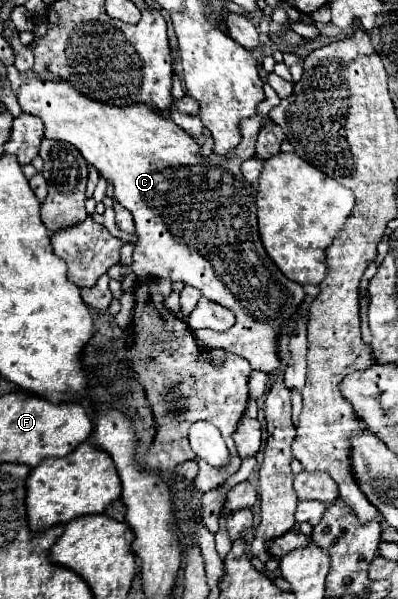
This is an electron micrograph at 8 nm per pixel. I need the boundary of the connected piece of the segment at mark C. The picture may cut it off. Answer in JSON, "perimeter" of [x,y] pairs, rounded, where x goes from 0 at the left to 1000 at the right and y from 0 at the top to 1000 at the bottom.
{"perimeter":[[[73,129],[73,132],[48,145],[48,152],[43,152],[43,169],[48,169],[58,189],[88,192],[88,195],[98,195],[98,199],[108,202],[108,209],[113,209],[113,229],[118,229],[118,232],[178,239],[178,242],[209,259],[209,265],[214,265],[219,272],[229,272],[269,306],[279,306],[284,322],[289,322],[289,336],[304,339],[314,349],[324,349],[324,352],[334,356],[339,389],[344,389],[344,396],[349,396],[349,406],[344,406],[344,412],[339,412],[339,419],[334,419],[334,456],[344,459],[349,469],[374,469],[374,466],[399,466],[399,462],[430,466],[430,469],[460,469],[460,472],[470,472],[470,476],[495,479],[520,499],[545,503],[545,506],[555,506],[560,513],[570,513],[570,516],[580,516],[580,519],[590,523],[595,539],[590,539],[575,553],[565,553],[565,556],[485,553],[485,559],[490,559],[490,566],[500,569],[500,576],[505,576],[510,583],[565,583],[565,586],[575,586],[575,589],[590,589],[590,593],[621,599],[626,609],[631,609],[641,619],[661,619],[661,623],[686,623],[686,619],[696,619],[701,609],[706,609],[706,606],[701,606],[701,596],[696,596],[696,589],[691,589],[696,559],[701,559],[701,553],[706,553],[706,543],[746,519],[751,506],[756,506],[761,496],[766,496],[766,486],[761,486],[761,479],[756,479],[751,472],[711,462],[706,452],[696,449],[696,442],[676,432],[671,419],[661,416],[661,406],[656,406],[656,396],[651,396],[651,386],[646,386],[646,346],[641,346],[641,322],[646,322],[646,319],[636,316],[631,306],[616,302],[616,295],[606,292],[606,282],[601,282],[606,272],[611,272],[616,265],[631,265],[636,255],[641,255],[641,235],[646,235],[646,222],[651,222],[651,215],[656,215],[656,192],[646,189],[636,199],[616,199],[616,202],[611,202],[611,209],[606,209],[611,235],[601,239],[601,245],[595,245],[590,252],[575,252],[565,262],[555,262],[555,259],[505,262],[505,259],[500,259],[500,242],[485,235],[480,225],[470,225],[470,222],[465,222],[455,212],[445,212],[430,199],[405,195],[399,189],[389,189],[384,182],[374,182],[374,179],[359,175],[359,172],[319,175],[319,179],[269,175],[269,172],[249,172],[249,169],[219,162],[219,159],[204,159],[204,155],[198,155],[188,145],[178,145],[168,135],[148,135],[148,139],[143,139],[143,135],[108,135],[108,132],[98,132],[98,129]]]}

